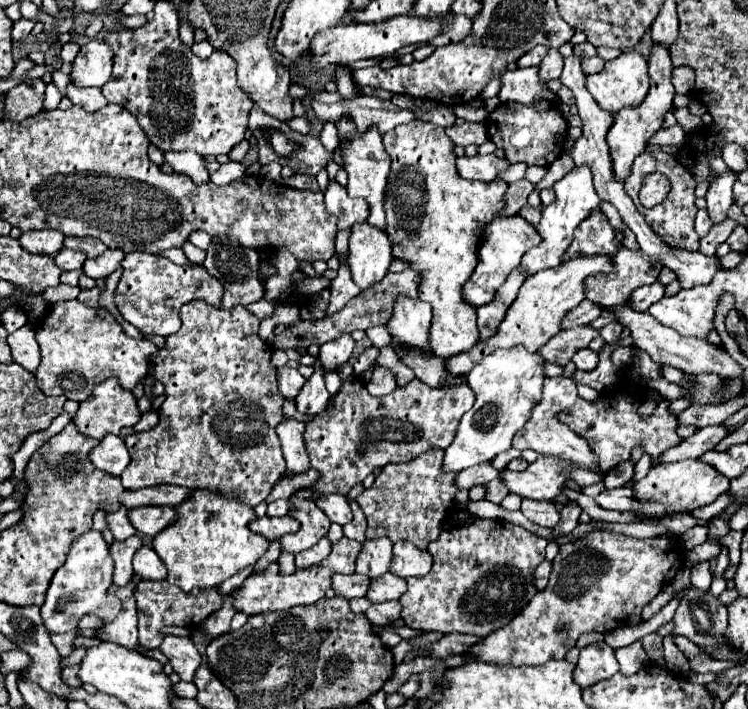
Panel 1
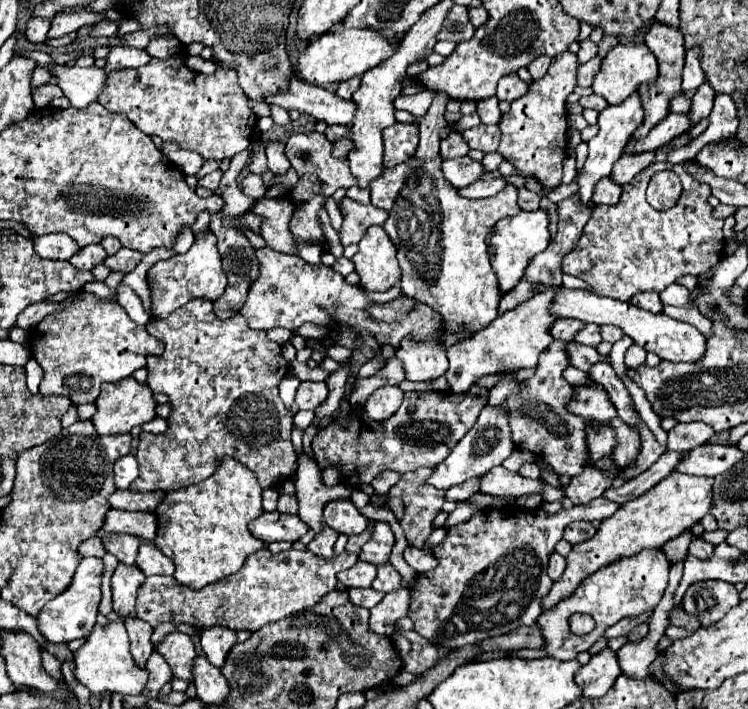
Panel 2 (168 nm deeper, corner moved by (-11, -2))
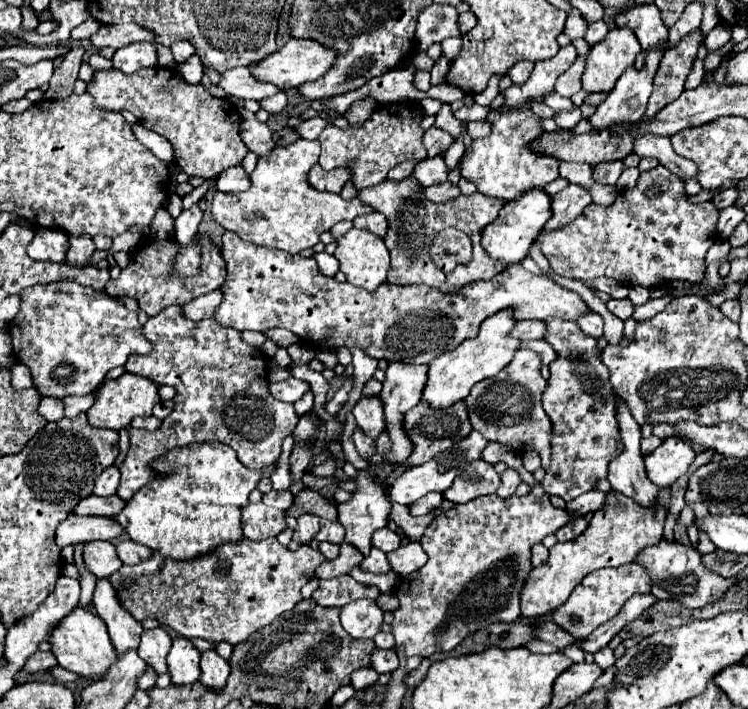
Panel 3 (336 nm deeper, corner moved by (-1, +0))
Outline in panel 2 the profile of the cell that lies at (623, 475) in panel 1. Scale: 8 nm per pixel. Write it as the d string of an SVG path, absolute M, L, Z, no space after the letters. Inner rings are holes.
M641 423L641 431L643 431L643 433L641 433L641 451L639 451L639 455L637 455L635 467L627 467L627 469L625 469L627 479L631 479L631 477L639 475L641 471L649 469L649 467L667 451L665 445L661 445L661 443L655 441L653 433L649 431L649 427L647 427L645 423Z

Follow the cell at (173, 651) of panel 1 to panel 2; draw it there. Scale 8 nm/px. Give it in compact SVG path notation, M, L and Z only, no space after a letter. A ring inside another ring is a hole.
M173 631L155 647L155 651L169 663L169 667L173 669L173 677L185 681L191 679L193 659L197 657L197 653L189 635Z

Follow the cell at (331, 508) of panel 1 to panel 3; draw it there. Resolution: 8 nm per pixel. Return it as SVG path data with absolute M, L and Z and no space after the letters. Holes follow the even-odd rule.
M321 519L321 531L317 533L317 541L331 541L331 543L343 543L345 539L345 527L335 519Z

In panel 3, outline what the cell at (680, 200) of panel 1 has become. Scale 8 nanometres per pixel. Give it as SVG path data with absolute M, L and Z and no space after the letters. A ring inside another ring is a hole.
M657 165L641 173L637 185L623 191L613 205L601 207L591 203L569 227L551 233L543 231L537 243L549 259L551 269L569 279L593 279L603 275L627 287L659 287L675 279L699 283L705 275L705 253L719 241L717 219L719 211L713 203L691 203L685 193L685 183ZM651 185L661 187L657 199L643 195Z

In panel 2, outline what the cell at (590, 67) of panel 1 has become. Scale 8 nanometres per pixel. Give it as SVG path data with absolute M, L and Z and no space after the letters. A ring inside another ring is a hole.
M593 57L591 61L579 65L577 69L577 85L579 87L591 87L593 83L593 75L599 71L599 65L601 65L601 57Z

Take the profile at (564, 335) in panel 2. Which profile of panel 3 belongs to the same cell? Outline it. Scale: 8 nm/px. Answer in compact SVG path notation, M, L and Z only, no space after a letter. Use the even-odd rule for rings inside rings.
M519 321L513 329L513 337L517 339L545 339L547 323L543 321Z

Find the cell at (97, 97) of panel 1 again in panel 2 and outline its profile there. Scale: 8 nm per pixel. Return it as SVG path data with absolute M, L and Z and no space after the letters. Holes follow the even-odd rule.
M55 63L49 73L57 79L57 85L63 89L71 105L79 109L95 103L107 81L105 69L99 67L69 67Z

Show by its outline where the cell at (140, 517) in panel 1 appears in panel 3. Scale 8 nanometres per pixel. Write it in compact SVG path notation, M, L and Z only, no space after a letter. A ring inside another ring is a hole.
M69 515L55 531L55 539L59 547L71 543L89 543L97 539L115 539L123 535L125 529L111 517L99 515Z

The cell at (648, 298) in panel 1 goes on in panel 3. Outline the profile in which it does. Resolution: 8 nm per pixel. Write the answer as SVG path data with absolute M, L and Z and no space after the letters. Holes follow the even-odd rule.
M611 299L611 301L607 301L607 309L613 313L613 315L617 315L619 319L629 319L631 315L633 315L633 311L635 311L635 305L631 303L631 299Z

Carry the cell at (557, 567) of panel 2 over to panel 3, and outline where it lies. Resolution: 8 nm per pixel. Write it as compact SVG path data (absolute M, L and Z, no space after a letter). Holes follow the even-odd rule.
M539 543L539 545L535 545L533 547L533 551L531 551L531 563L535 565L535 567L539 567L541 563L545 563L547 561L547 557L549 557L549 549L543 545L543 543Z

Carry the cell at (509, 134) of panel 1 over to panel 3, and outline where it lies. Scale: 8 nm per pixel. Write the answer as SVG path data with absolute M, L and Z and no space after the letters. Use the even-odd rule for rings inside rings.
M573 45L561 47L559 53L551 59L535 63L535 69L527 83L511 85L503 91L505 103L499 109L491 109L487 119L491 121L491 135L485 139L475 139L471 151L459 161L461 175L477 185L477 191L489 197L499 197L503 201L513 201L529 189L543 189L547 183L559 177L559 161L551 155L535 151L535 141L543 135L541 117L531 111L533 101L543 101L545 95L553 93L557 77L573 65L577 51Z

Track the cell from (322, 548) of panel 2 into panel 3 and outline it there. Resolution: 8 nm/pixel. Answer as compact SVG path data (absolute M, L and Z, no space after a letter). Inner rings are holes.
M303 513L297 517L297 521L299 521L299 527L293 533L293 541L301 545L309 545L319 531L319 517L311 513Z

